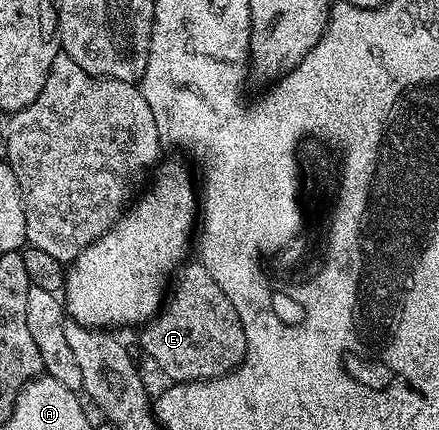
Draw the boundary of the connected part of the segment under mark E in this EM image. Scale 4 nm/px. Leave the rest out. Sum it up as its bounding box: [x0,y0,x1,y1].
[141,263,246,382]

